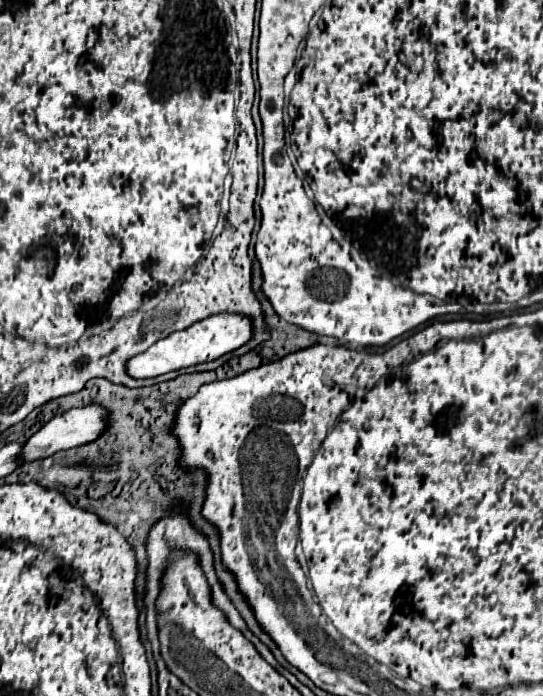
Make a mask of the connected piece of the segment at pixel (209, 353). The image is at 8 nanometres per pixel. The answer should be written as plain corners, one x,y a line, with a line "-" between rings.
214,314
210,318
204,318
202,322
196,322
190,328
184,328
180,332
174,332
162,340
158,340
154,346
150,346
146,352
136,354
126,362
126,372
132,378
156,378
160,374
180,370
186,366
194,366
200,362
216,360
228,352
238,350
252,338
252,322
244,314

